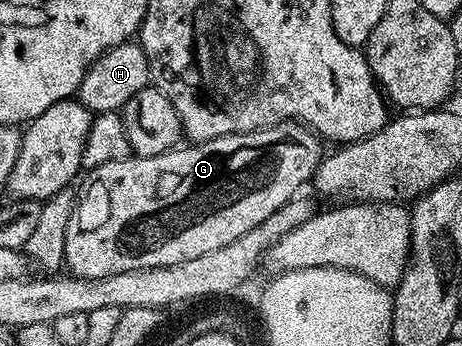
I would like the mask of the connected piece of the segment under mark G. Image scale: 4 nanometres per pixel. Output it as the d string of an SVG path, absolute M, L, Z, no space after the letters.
M293 119L279 121L277 125L266 125L263 129L246 131L245 133L231 133L215 137L209 141L188 143L183 147L171 149L168 153L154 155L153 157L137 157L135 155L115 161L114 163L102 163L96 169L87 174L88 182L84 190L79 190L74 207L74 215L70 215L70 224L66 226L66 251L64 263L67 272L73 277L82 279L106 279L110 275L122 275L122 271L142 271L150 267L170 267L174 263L186 263L186 259L198 259L198 255L206 255L209 251L218 251L218 247L226 247L226 243L234 243L246 231L258 227L262 219L274 215L278 207L282 207L293 197L301 192L304 181L311 182L322 160L320 145L322 141L313 133L307 125Z

